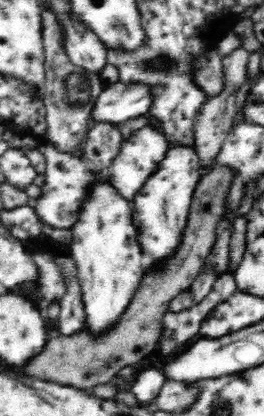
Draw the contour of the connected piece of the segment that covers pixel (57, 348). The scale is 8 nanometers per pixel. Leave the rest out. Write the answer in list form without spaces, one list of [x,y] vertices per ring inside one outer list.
[[[217,165],[213,171],[202,175],[193,194],[189,223],[186,225],[187,229],[177,256],[169,262],[165,272],[157,274],[155,271],[147,271],[135,294],[136,299],[133,299],[128,311],[125,311],[124,317],[113,331],[109,331],[102,339],[92,339],[84,330],[72,336],[59,335],[49,339],[40,355],[23,366],[25,376],[77,389],[91,389],[110,383],[124,367],[139,367],[145,364],[158,350],[162,339],[163,313],[168,310],[170,301],[175,299],[179,292],[191,288],[212,251],[217,238],[215,229],[224,213],[224,199],[233,173],[234,171],[228,167]]]

